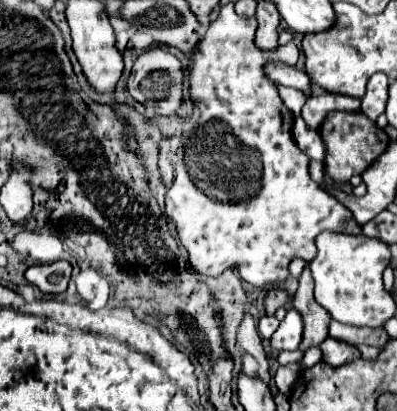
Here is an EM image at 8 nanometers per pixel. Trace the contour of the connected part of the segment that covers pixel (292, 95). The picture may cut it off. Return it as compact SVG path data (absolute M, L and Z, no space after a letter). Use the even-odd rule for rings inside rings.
M276 83L276 87L278 87L278 93L280 93L280 99L284 101L284 105L298 117L300 115L300 109L302 109L302 105L306 103L306 97L304 97L304 93L298 93L296 89L290 89L290 87L284 87L284 85L280 85L280 83Z

